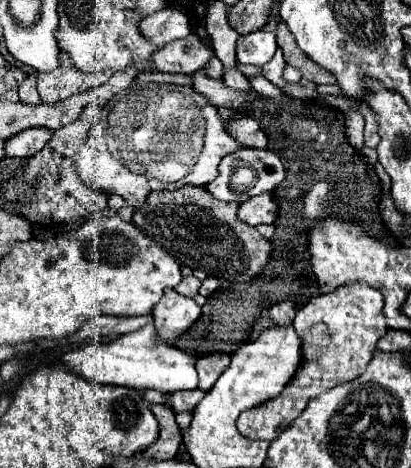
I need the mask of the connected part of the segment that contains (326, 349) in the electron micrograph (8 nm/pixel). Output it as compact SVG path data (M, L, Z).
M366 283L341 285L341 287L337 287L335 291L331 291L327 295L313 297L303 309L297 311L297 317L295 317L293 325L295 325L299 337L303 339L305 363L301 363L301 369L285 385L285 389L279 397L269 399L267 403L263 403L259 407L253 407L253 409L247 409L239 415L237 431L239 431L239 435L245 435L247 439L263 439L263 441L277 439L277 435L281 435L281 431L285 431L293 423L293 419L297 419L297 415L301 415L301 411L307 407L309 399L315 399L323 391L333 389L341 383L349 383L349 381L357 379L357 375L361 375L365 371L367 363L373 359L373 353L377 351L377 341L389 329L387 323L385 323L385 317L383 317L383 295L381 295L381 291L373 289Z

